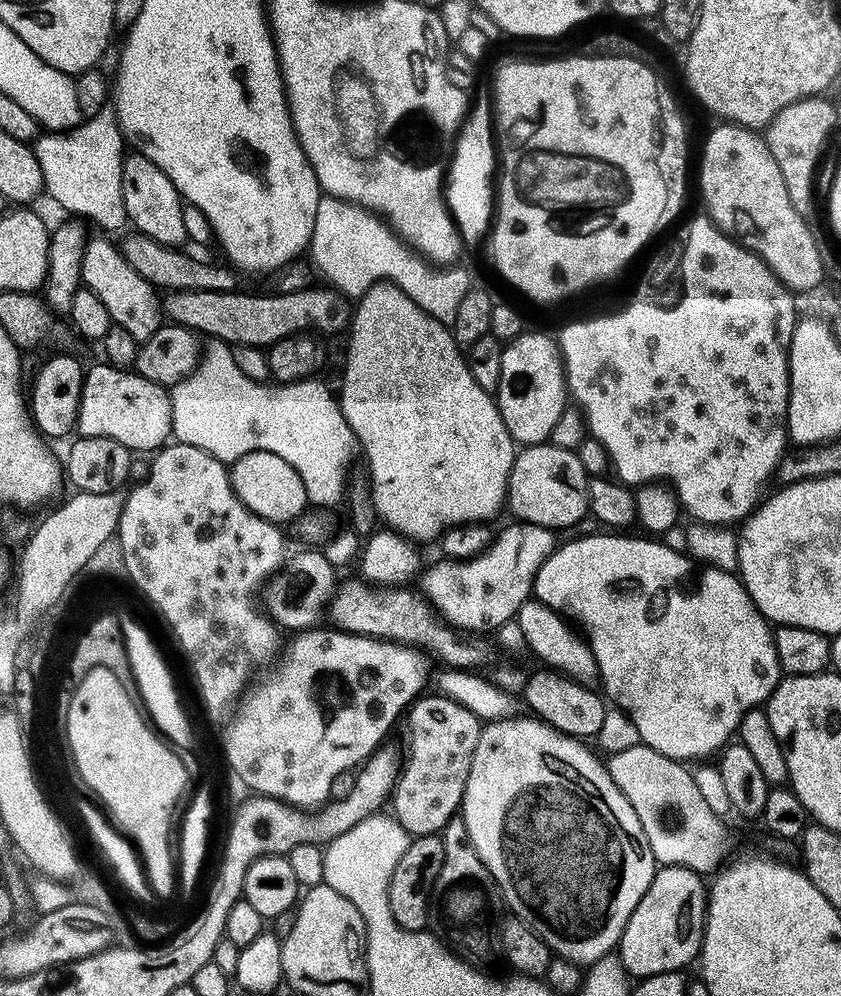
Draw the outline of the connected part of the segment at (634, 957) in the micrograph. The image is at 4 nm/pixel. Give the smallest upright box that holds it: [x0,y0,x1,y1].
[618,866,709,978]

